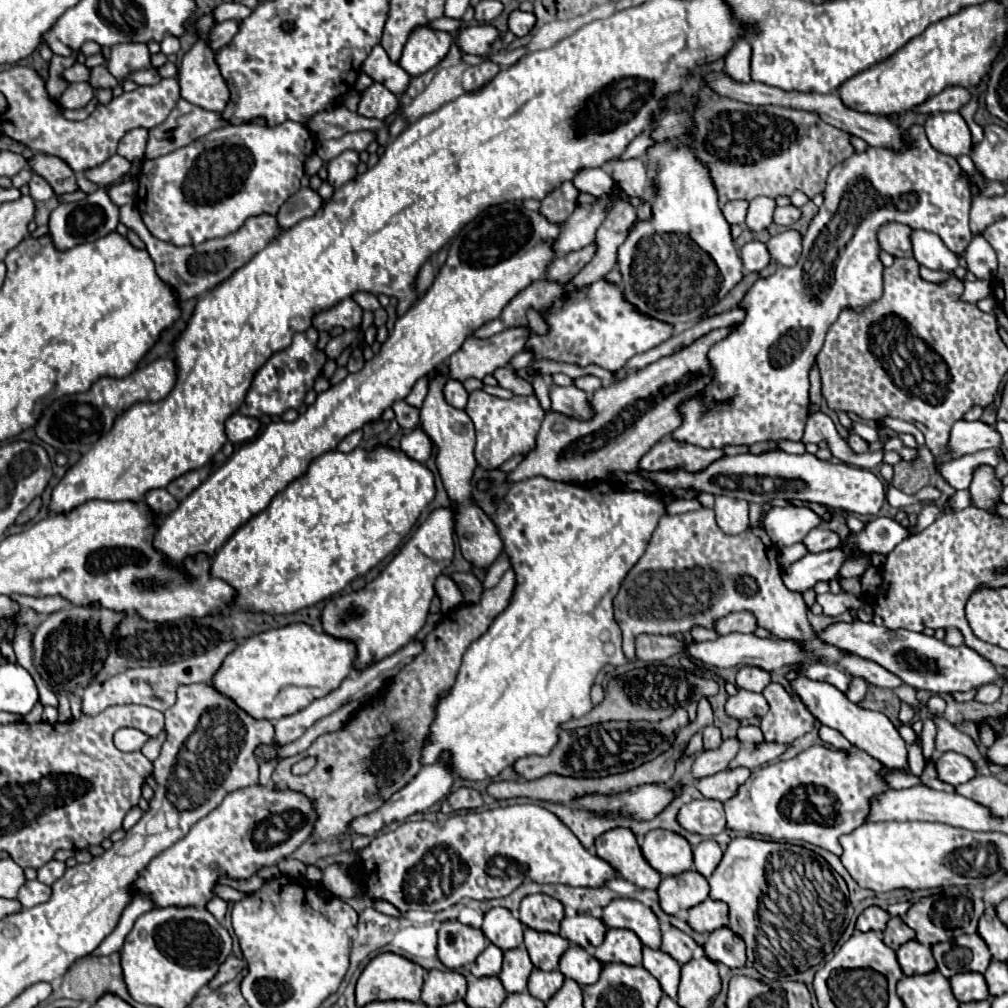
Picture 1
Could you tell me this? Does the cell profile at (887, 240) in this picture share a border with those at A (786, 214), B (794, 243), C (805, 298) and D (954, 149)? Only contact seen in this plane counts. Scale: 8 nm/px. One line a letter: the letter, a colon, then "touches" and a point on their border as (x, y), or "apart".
A: apart
B: apart
C: touches (887, 223)
D: apart

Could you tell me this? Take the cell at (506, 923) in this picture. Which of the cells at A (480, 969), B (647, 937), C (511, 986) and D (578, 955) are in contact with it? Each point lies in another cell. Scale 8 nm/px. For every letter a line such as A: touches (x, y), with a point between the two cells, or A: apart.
A: touches (496, 946)
B: apart
C: touches (514, 948)
D: apart

